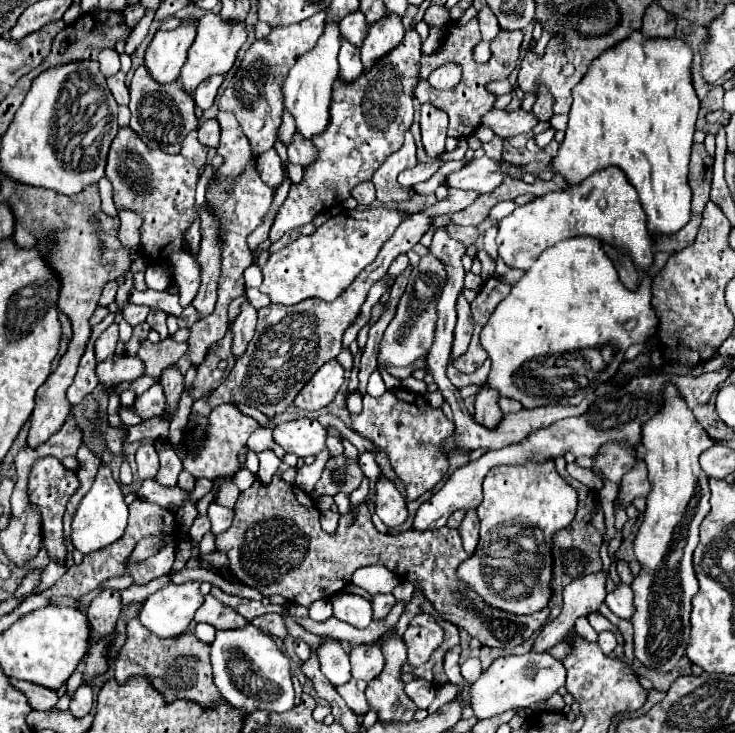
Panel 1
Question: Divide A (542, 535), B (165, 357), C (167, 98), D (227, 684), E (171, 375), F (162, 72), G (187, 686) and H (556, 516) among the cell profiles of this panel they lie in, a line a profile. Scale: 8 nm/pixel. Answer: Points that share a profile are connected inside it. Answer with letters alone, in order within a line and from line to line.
A H
B
C
D
E
F
G

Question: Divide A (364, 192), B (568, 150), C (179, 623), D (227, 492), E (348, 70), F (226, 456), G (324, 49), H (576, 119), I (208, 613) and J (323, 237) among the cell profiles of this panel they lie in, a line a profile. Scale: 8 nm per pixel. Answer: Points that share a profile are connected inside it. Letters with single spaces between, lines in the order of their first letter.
A
B H
C
D
E
F
G
I
J

